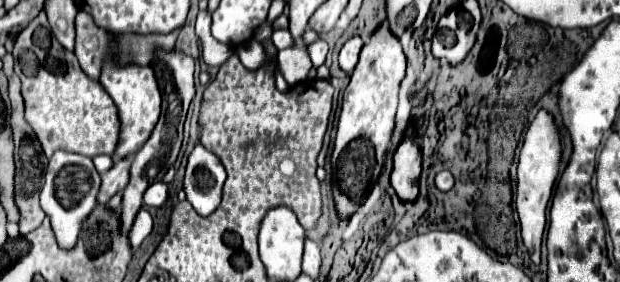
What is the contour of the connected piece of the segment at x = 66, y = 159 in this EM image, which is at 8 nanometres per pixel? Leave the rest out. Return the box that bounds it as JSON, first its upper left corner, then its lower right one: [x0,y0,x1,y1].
[41,151,99,249]

